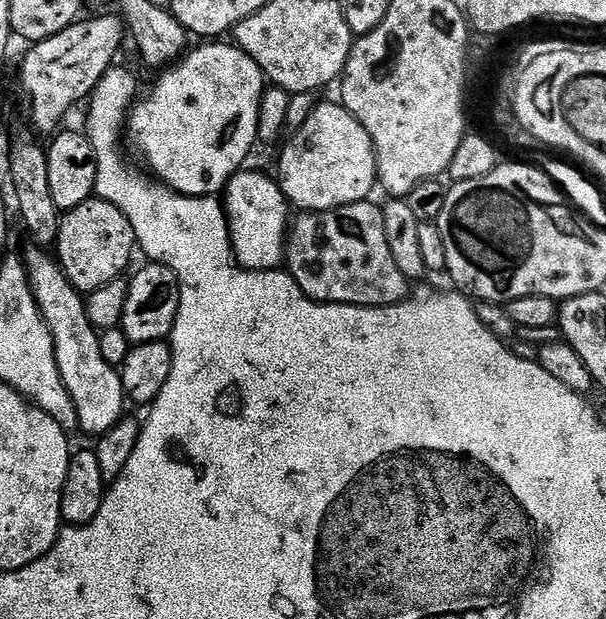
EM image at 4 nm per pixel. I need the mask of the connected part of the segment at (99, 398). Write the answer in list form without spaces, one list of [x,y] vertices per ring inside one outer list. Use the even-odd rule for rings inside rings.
[[[28,247],[28,250],[23,250],[22,256],[24,265],[28,268],[34,299],[54,339],[54,355],[58,359],[62,383],[66,383],[66,391],[70,391],[74,399],[79,432],[99,435],[110,431],[110,427],[114,427],[125,416],[126,398],[119,368],[102,359],[100,333],[86,315],[85,298],[80,290],[72,286],[61,269],[59,260],[47,248]]]

